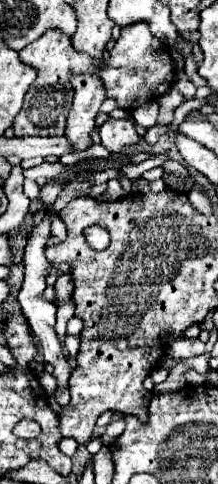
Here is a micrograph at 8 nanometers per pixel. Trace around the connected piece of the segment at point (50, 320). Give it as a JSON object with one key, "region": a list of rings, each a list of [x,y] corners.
{"region":[[[44,215],[42,223],[32,229],[32,233],[28,237],[28,245],[24,249],[24,269],[26,269],[26,275],[24,275],[22,289],[18,293],[18,303],[22,307],[22,313],[26,315],[32,331],[36,333],[38,341],[40,341],[40,347],[42,347],[42,353],[44,353],[44,361],[54,365],[54,373],[52,375],[58,379],[60,389],[66,389],[68,387],[68,377],[70,377],[72,369],[66,363],[66,355],[64,355],[62,343],[58,341],[58,335],[54,331],[54,325],[56,325],[56,305],[50,303],[50,301],[44,301],[40,297],[42,291],[46,289],[46,273],[48,273],[48,267],[50,267],[46,257],[44,257],[44,247],[46,247],[46,239],[48,237],[50,237],[50,221],[48,221],[48,215]]]}

